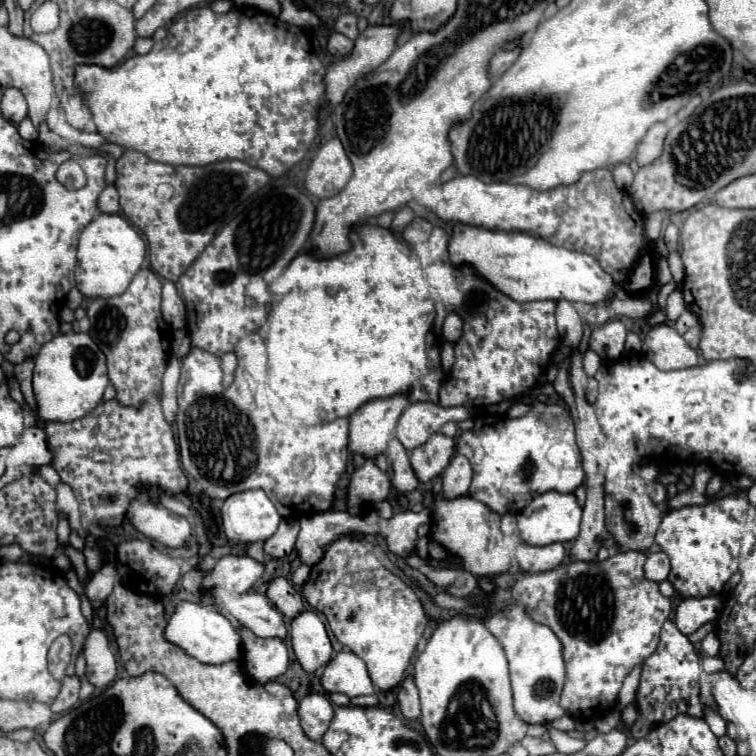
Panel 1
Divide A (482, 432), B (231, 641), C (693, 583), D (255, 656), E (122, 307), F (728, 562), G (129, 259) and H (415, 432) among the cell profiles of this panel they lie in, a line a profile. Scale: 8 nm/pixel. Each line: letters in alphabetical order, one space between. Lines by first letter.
A
B
C F
D
E
G
H

